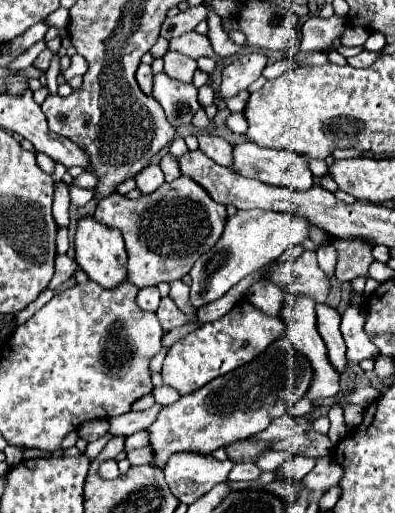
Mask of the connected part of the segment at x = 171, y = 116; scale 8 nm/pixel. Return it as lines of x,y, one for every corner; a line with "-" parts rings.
163,72
153,78
153,98
163,106
167,120
173,126
191,124
191,118
201,108
197,102
197,88
171,80

